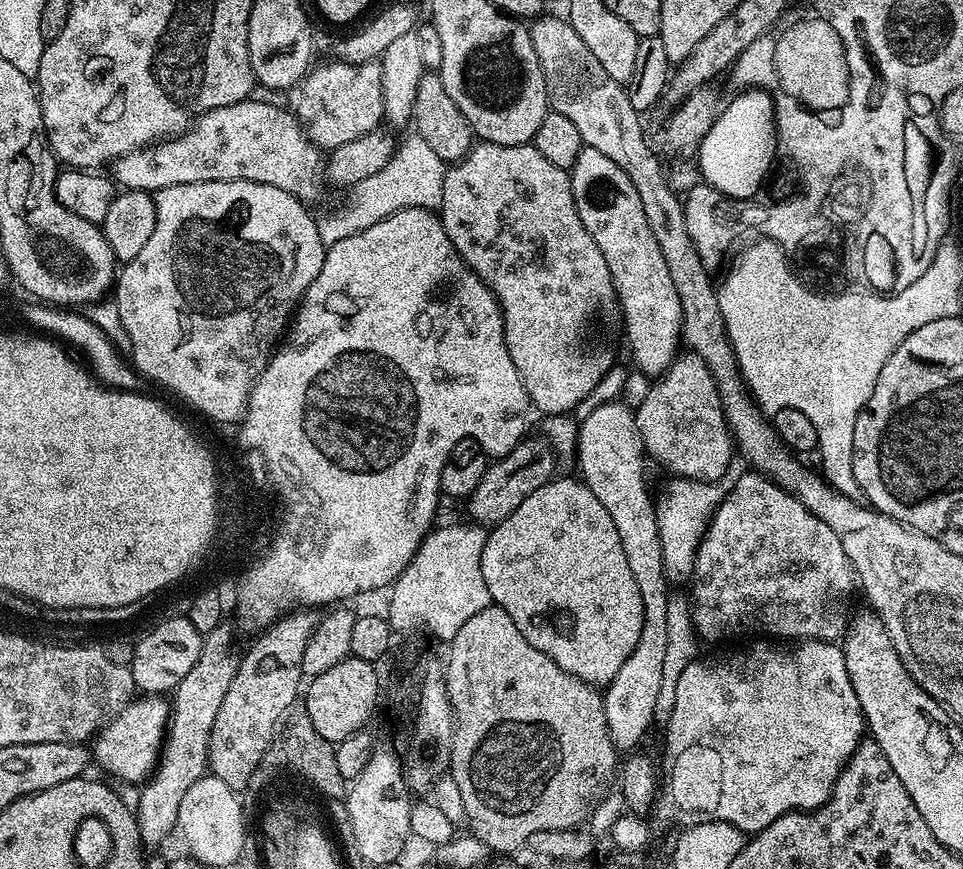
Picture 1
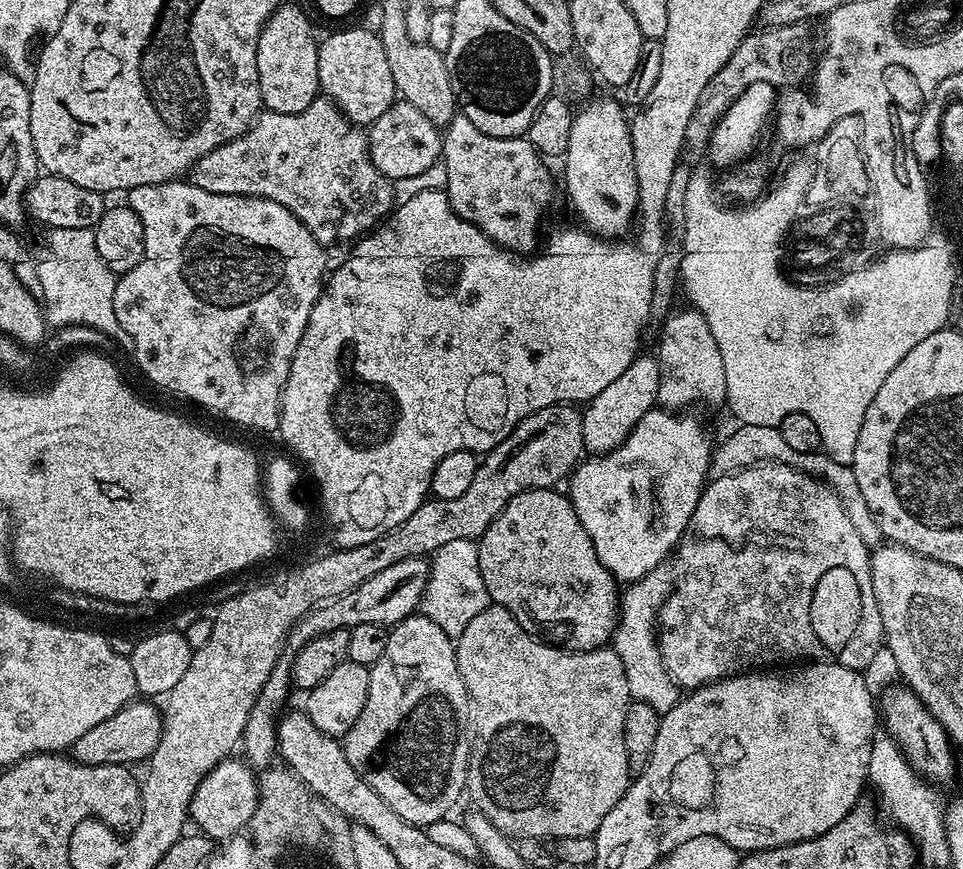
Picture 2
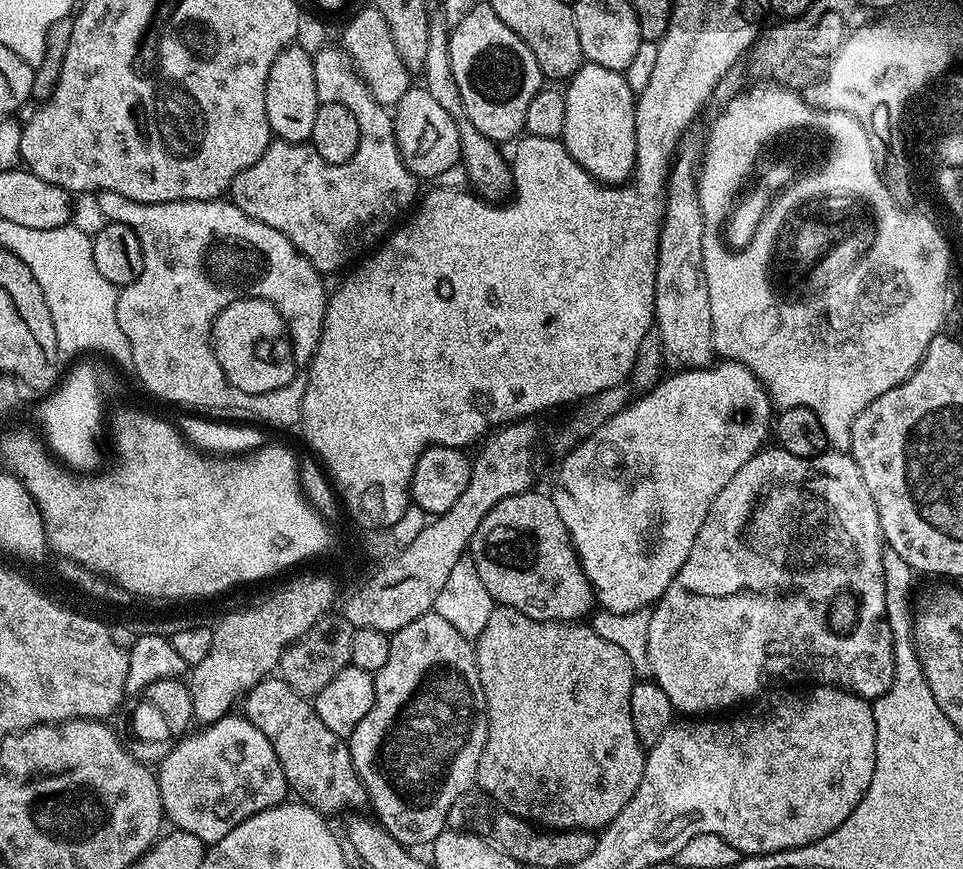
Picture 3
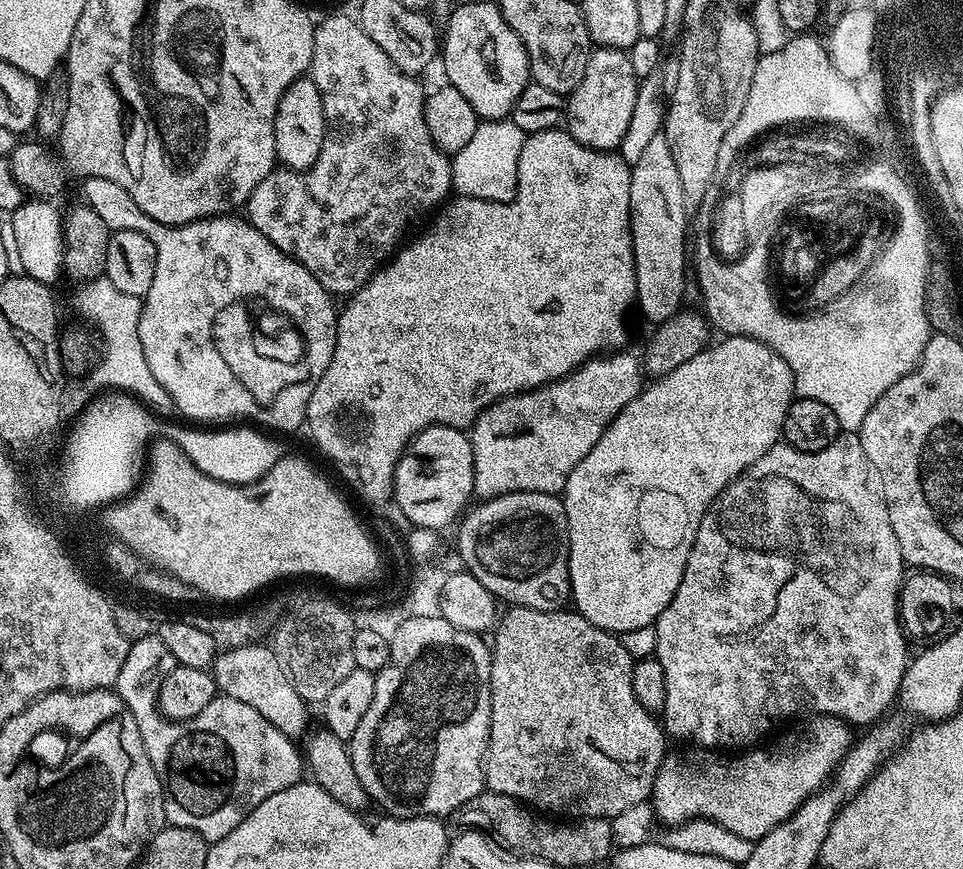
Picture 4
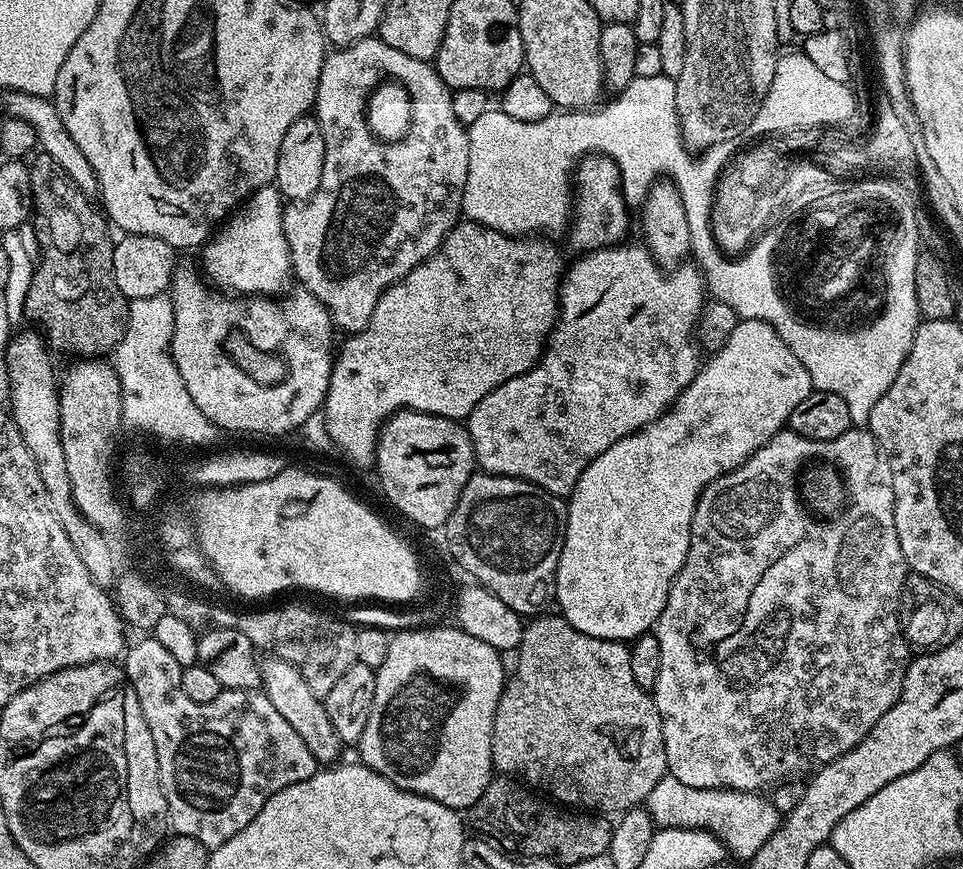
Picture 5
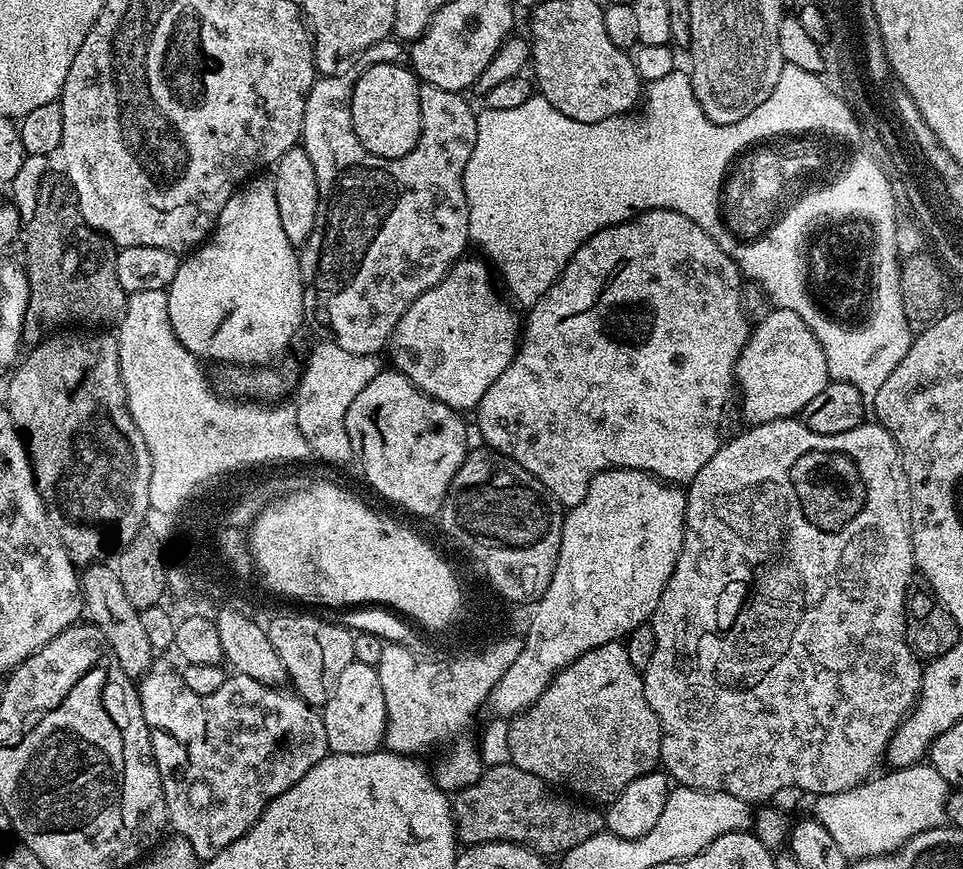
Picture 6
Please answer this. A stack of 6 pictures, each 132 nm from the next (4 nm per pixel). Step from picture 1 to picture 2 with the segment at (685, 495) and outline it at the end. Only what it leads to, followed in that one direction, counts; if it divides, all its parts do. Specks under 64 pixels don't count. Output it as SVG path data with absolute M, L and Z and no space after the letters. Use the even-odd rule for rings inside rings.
M740 424L736 430L728 435L721 443L713 449L711 466L709 468L709 477L716 479L726 477L730 473L740 472L750 465L762 463L775 463L788 465L791 468L797 468L798 471L816 476L828 484L839 495L839 500L849 515L850 522L853 523L854 530L858 531L864 545L870 550L879 548L885 541L881 532L881 527L875 521L870 512L870 506L866 503L866 498L862 495L862 490L858 487L858 480L854 476L851 465L838 463L822 450L818 452L793 450L791 445L784 441L779 428L770 426L750 426L749 424ZM666 562L650 570L641 580L627 585L621 595L620 615L611 639L612 647L626 670L627 688L632 699L645 702L660 715L669 713L682 695L680 686L665 670L658 643L661 608L669 600L675 586L675 569Z

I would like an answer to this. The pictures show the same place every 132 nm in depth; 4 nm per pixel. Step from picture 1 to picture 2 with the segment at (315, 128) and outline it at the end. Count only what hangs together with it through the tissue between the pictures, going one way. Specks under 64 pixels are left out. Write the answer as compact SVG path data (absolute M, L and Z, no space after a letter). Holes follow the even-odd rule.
M344 28L341 32L330 33L325 40L321 39L318 44L318 82L321 93L356 126L371 126L398 99L394 74L390 74L390 62L386 62L386 50L382 50L380 37L373 29L371 32L368 28Z

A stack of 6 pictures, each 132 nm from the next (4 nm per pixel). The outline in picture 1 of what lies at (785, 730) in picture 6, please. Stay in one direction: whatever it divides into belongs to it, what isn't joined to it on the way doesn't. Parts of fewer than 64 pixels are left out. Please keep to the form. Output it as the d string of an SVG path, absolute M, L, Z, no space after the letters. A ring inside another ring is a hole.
M748 470L734 486L733 490L725 500L716 508L705 530L701 544L698 546L696 564L693 566L690 579L690 593L692 622L695 625L697 637L704 640L720 640L723 636L732 636L735 632L761 632L764 638L799 638L800 640L831 640L839 641L844 633L848 631L850 623L849 613L832 612L832 599L840 596L840 604L848 608L852 604L852 591L858 588L856 571L852 569L850 558L846 558L846 550L842 550L842 542L838 542L838 534L810 512L796 496L791 496L784 488L779 488L773 480L755 471Z

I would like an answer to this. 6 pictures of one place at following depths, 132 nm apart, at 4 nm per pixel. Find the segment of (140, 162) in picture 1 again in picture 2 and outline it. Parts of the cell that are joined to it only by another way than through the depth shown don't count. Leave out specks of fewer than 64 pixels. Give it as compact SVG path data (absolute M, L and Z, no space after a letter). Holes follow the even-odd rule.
M317 98L313 104L306 106L306 110L302 110L298 114L278 114L267 110L261 111L260 115L252 121L251 126L242 135L222 146L218 146L214 150L210 150L210 154L206 154L193 164L190 183L202 190L210 190L210 194L253 196L254 198L266 198L270 202L278 202L278 206L286 206L286 210L290 210L290 214L294 214L294 218L298 218L298 222L302 222L302 226L306 226L306 230L310 230L310 234L314 234L316 241L325 246L352 242L363 237L377 227L394 208L393 181L386 179L378 170L378 166L374 166L374 162L368 153L368 138L365 129L354 126L352 121L341 112L340 108L327 98Z

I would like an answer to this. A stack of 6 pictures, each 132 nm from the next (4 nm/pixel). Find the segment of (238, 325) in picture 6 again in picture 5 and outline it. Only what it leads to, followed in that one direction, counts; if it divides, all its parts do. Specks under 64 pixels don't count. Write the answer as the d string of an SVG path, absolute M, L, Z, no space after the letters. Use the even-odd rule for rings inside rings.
M269 186L259 188L259 190L252 193L247 200L243 201L243 203L215 229L214 235L203 245L203 275L207 277L217 289L231 290L236 294L263 294L272 298L277 294L283 293L285 289L289 287L289 285L287 286L288 279L291 281L294 276L290 250L288 249L286 234L284 233L284 209L285 205L282 203L279 188Z

